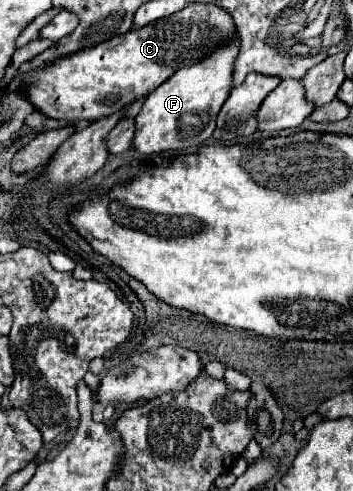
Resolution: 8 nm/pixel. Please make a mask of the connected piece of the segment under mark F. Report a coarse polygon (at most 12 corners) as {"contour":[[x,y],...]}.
{"contour":[[239,40],[145,98],[133,150],[197,152],[229,96]]}

